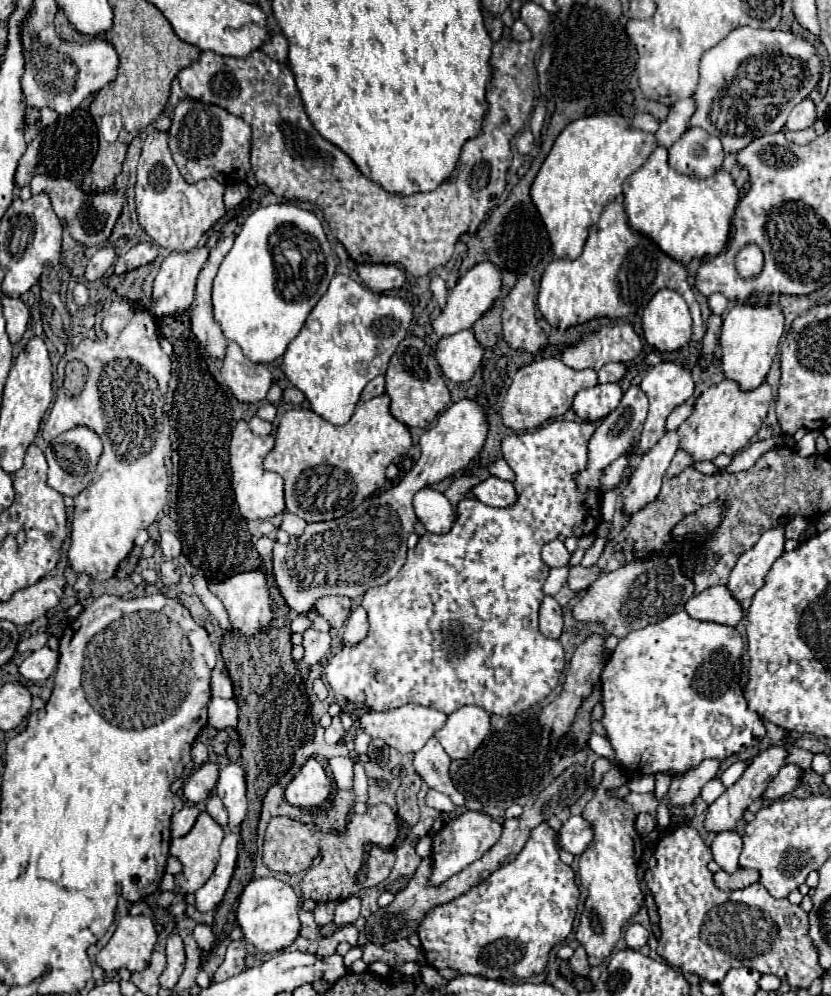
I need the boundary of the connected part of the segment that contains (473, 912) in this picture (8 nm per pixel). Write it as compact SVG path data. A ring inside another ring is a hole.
M542 822L532 830L524 850L520 852L520 858L490 874L478 886L470 888L470 892L466 892L464 896L458 896L456 900L436 906L436 910L428 912L424 916L424 922L418 926L418 936L434 968L448 966L460 976L472 974L490 980L514 976L530 978L544 972L550 950L572 932L578 896L580 892L574 882L574 872L558 856L556 832L548 826L548 822Z

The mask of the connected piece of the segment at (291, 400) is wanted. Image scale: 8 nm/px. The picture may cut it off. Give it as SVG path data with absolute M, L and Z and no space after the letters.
M290 386L290 388L286 388L286 390L284 390L284 396L282 396L282 400L284 400L286 404L294 404L294 406L300 406L300 404L304 402L304 394L302 394L298 388Z

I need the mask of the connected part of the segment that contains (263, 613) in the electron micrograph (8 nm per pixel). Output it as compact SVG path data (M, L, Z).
M256 570L242 572L242 574L236 574L232 578L226 578L224 582L208 578L208 588L210 588L210 592L214 592L222 600L224 608L228 610L232 626L238 628L244 636L252 636L270 624L270 620L272 620L270 596L268 596L266 578L262 572L256 572Z

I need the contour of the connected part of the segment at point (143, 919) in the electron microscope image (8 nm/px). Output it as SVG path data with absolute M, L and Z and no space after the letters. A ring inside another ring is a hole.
M124 916L110 942L98 952L96 964L106 972L128 968L140 972L148 966L156 944L156 928L148 916Z

